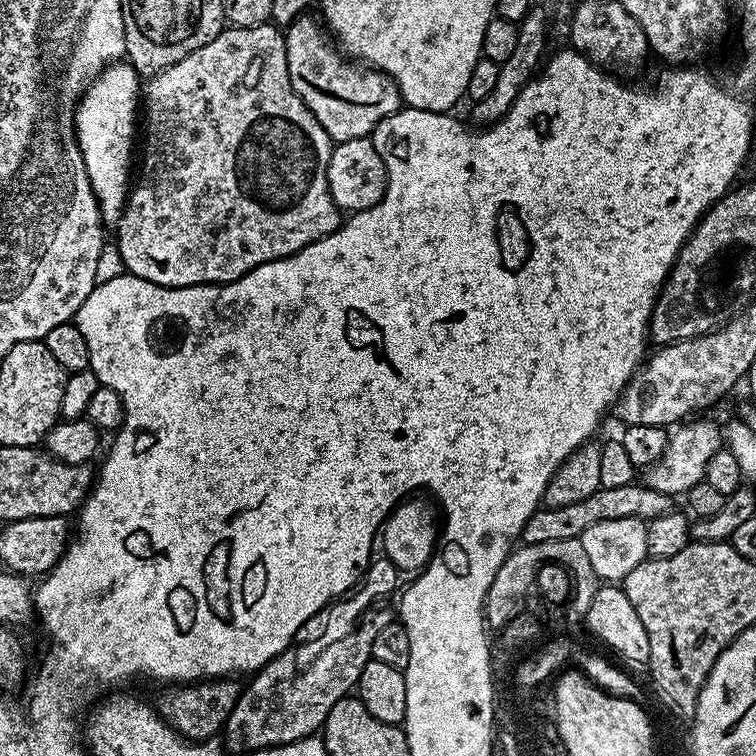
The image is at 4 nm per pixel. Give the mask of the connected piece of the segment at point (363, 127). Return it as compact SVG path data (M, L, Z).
M308 14L300 16L287 25L284 32L291 88L302 98L333 143L369 137L379 121L403 107L397 84L384 72L365 70L345 58L327 29L310 17Z

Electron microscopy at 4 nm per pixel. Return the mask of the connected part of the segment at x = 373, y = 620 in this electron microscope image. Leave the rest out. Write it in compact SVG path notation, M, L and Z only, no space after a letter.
M384 606L369 610L359 617L357 626L353 632L345 634L341 640L328 644L312 660L312 665L285 690L280 696L280 663L279 659L271 660L264 668L251 677L247 685L243 685L238 702L230 714L226 728L228 736L232 740L240 740L240 748L248 754L254 754L260 748L273 748L279 744L293 744L295 740L301 740L307 736L319 733L323 729L326 718L334 706L343 696L349 695L359 685L360 675L366 666L366 662L372 659L372 647L374 638L378 638L378 630L382 626L393 623L394 616L387 612Z

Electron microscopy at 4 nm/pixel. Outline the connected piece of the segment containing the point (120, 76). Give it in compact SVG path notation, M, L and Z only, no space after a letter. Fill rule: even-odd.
M113 62L85 90L76 106L76 141L86 162L90 186L100 203L100 217L108 226L119 225L124 215L124 203L128 201L130 181L134 176L132 143L138 140L138 109L141 104L141 76L131 64Z

